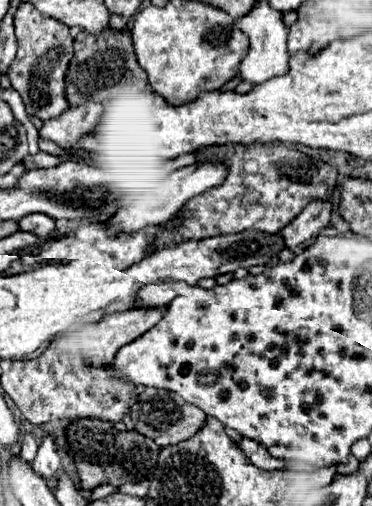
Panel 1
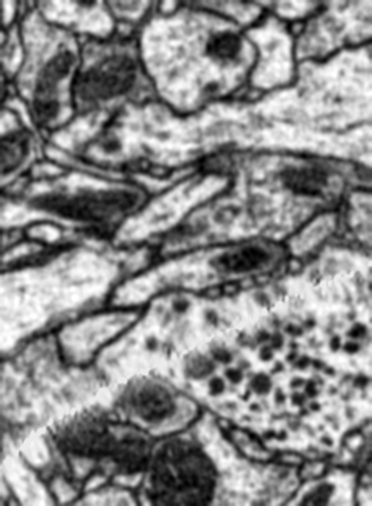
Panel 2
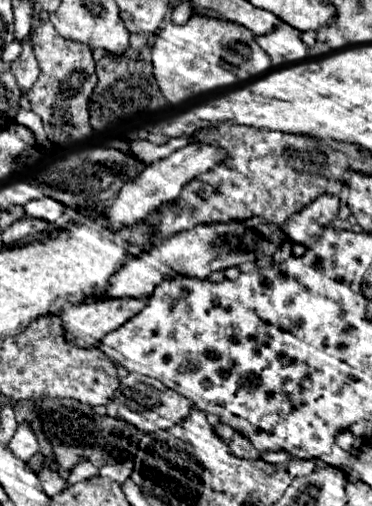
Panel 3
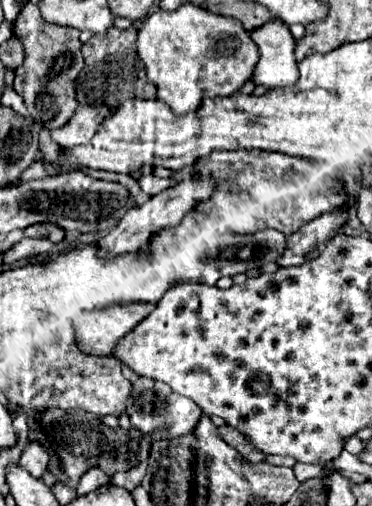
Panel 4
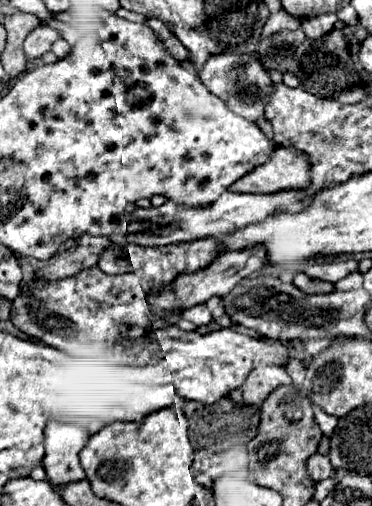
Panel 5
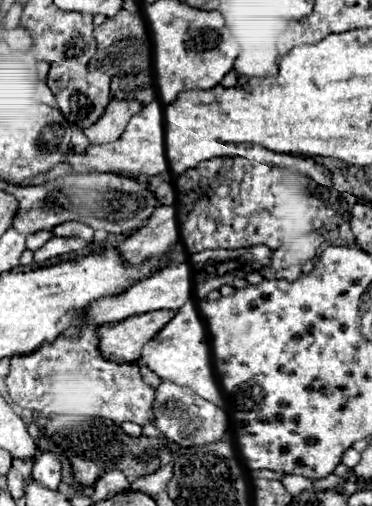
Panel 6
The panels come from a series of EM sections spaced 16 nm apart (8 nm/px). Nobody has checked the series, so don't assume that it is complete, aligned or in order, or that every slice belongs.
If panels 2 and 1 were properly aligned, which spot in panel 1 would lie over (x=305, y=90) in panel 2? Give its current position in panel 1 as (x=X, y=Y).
(x=298, y=81)

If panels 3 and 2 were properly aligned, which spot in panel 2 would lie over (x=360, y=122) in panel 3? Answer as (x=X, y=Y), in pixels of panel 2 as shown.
(x=357, y=141)

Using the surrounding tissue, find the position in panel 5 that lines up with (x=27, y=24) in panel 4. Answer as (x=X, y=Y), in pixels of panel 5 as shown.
(x=298, y=492)

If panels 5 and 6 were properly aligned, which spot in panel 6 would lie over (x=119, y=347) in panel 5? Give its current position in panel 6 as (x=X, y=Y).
(x=237, y=173)

